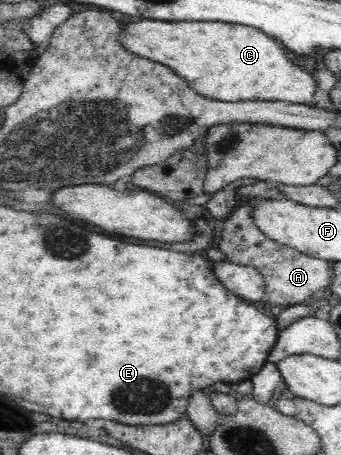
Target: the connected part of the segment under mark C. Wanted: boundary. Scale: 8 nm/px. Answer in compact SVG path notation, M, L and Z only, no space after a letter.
M140 19L123 25L119 42L128 51L161 63L185 79L191 88L208 99L224 102L238 100L282 100L309 104L318 90L314 73L292 63L285 48L258 28L240 23Z

